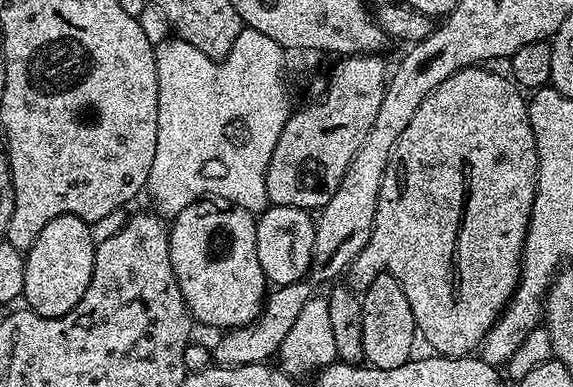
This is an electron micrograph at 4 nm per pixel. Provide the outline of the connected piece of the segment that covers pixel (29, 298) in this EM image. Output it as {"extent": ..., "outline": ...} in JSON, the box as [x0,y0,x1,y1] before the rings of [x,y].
{"extent":[22,215,96,317],"outline":[[[59,215],[54,217],[38,233],[34,245],[26,252],[24,264],[26,265],[26,285],[22,296],[27,310],[38,313],[42,317],[62,317],[82,301],[82,293],[90,285],[90,277],[94,273],[94,253],[96,242],[92,239],[92,228],[84,219],[73,215]]]}

